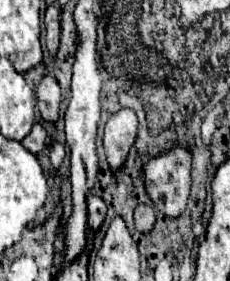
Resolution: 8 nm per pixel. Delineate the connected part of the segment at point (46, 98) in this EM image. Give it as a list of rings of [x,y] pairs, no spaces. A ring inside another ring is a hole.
[[[45,75],[37,85],[37,109],[45,121],[57,121],[59,117],[61,89],[53,75]]]

